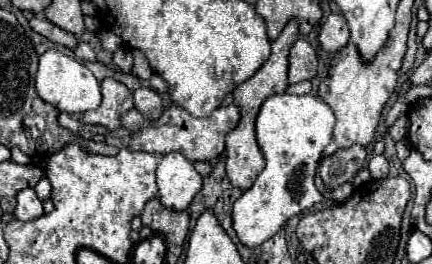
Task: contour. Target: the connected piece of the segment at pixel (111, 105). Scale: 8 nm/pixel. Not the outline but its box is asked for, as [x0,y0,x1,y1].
[80,79,134,129]

